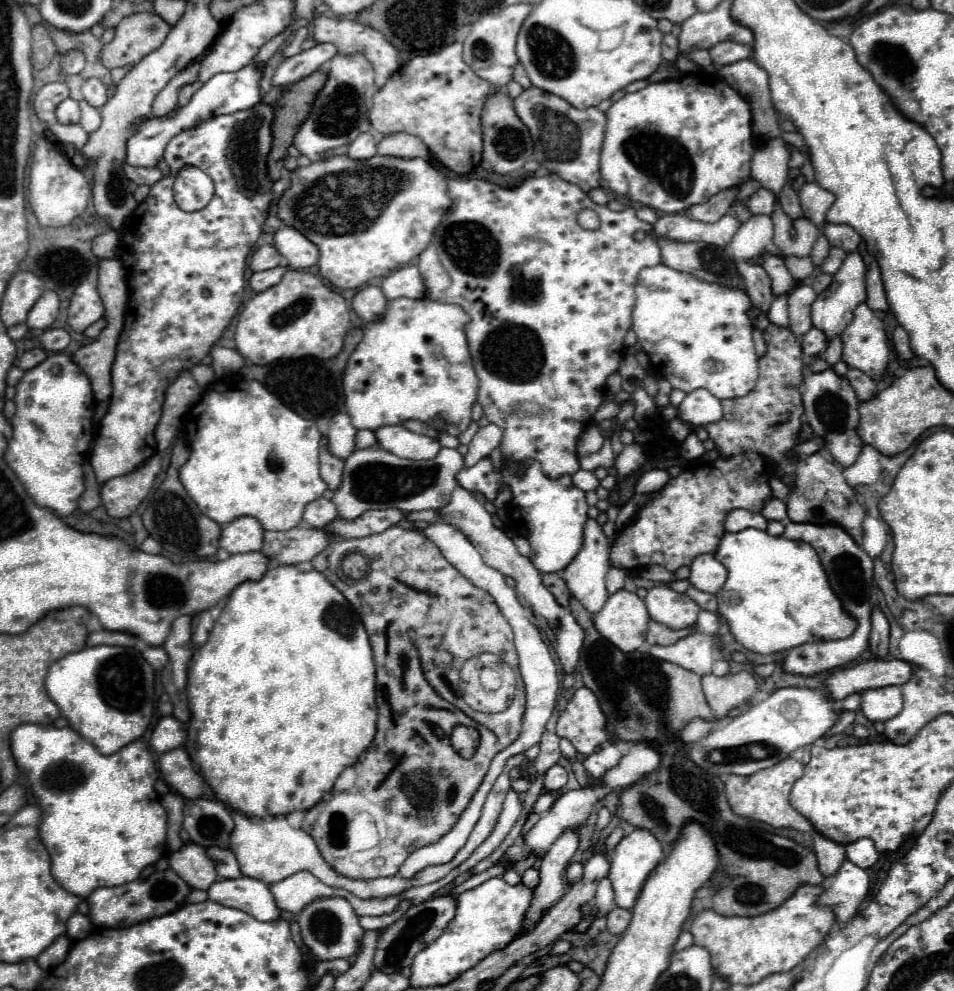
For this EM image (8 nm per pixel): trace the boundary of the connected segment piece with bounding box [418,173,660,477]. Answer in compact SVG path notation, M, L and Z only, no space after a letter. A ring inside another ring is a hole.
M554 173L546 175L546 177L530 177L514 189L504 189L500 185L494 185L494 183L482 181L482 179L456 177L456 179L448 179L448 195L452 195L452 201L454 201L452 211L448 211L446 219L436 229L436 235L434 235L432 243L428 245L428 249L418 257L418 267L420 267L420 275L428 289L428 297L434 301L440 301L440 303L460 305L472 317L472 321L466 327L466 337L468 337L476 375L480 379L478 403L484 409L484 417L490 423L496 423L504 431L504 439L500 445L504 459L512 459L512 461L536 459L542 463L542 471L546 475L552 475L552 477L560 477L566 473L572 475L580 469L578 455L576 455L578 437L580 437L582 429L588 423L592 423L594 413L604 403L604 399L606 399L604 383L612 373L618 371L618 365L622 359L624 335L632 325L632 311L636 307L636 277L644 267L652 267L652 265L660 263L660 247L656 243L656 237L652 235L654 233L652 225L640 221L636 217L634 207L626 207L622 211L610 211L604 205L596 205L594 201L590 201L590 197L578 185L572 185ZM586 207L594 209L600 215L600 229L588 231L578 225L576 215ZM526 403L538 405L536 411L518 411L518 407L526 405Z

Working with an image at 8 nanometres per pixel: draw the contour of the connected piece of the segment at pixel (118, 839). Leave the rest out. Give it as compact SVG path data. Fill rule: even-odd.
M20 725L14 733L12 733L12 755L20 767L20 771L24 771L32 783L32 793L38 799L38 805L42 807L42 823L40 823L40 837L52 857L52 877L70 893L80 895L80 897L88 897L96 887L116 887L116 885L124 885L130 883L132 879L138 879L138 875L142 873L144 867L156 863L158 857L166 855L166 811L160 805L158 793L154 791L154 781L158 777L156 767L154 767L154 759L148 751L148 747L142 741L132 741L126 747L122 747L120 751L112 753L112 755L102 755L92 743L88 743L84 737L80 737L72 727L54 727L54 725Z

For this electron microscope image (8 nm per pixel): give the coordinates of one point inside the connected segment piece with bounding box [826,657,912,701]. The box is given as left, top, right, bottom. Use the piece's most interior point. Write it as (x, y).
(877, 672)

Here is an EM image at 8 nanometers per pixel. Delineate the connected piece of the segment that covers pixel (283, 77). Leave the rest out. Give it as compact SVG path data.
M320 43L290 59L284 59L272 77L272 85L288 87L296 83L296 79L304 79L318 71L328 59L332 59L332 55L336 55L336 47L332 43Z

